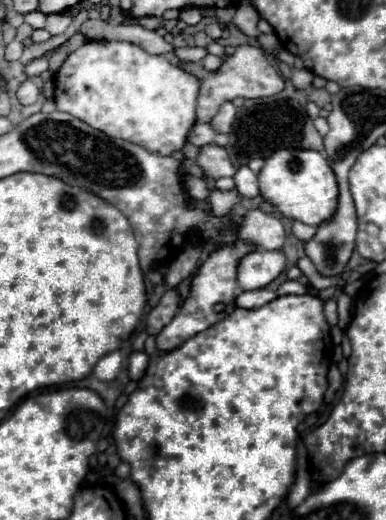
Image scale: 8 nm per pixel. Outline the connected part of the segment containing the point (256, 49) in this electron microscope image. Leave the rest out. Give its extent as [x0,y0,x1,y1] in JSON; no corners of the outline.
[182,46,284,122]

